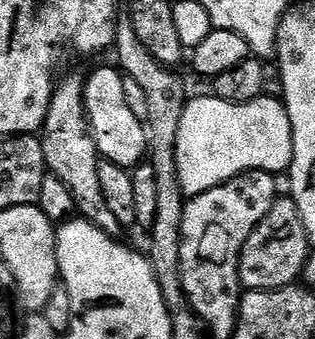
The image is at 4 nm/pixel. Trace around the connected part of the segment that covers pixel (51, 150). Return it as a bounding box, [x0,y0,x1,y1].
[40,73,124,236]

